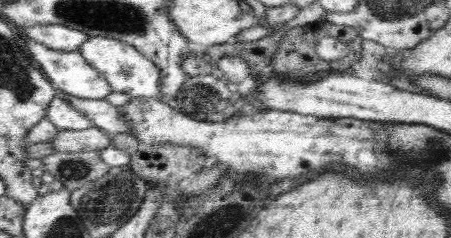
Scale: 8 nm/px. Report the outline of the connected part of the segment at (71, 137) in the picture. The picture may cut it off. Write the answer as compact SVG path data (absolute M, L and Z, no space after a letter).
M94 125L91 128L81 130L65 129L57 138L53 138L49 143L57 145L59 152L81 149L101 151L114 145L113 140L115 140L115 136L116 133Z

